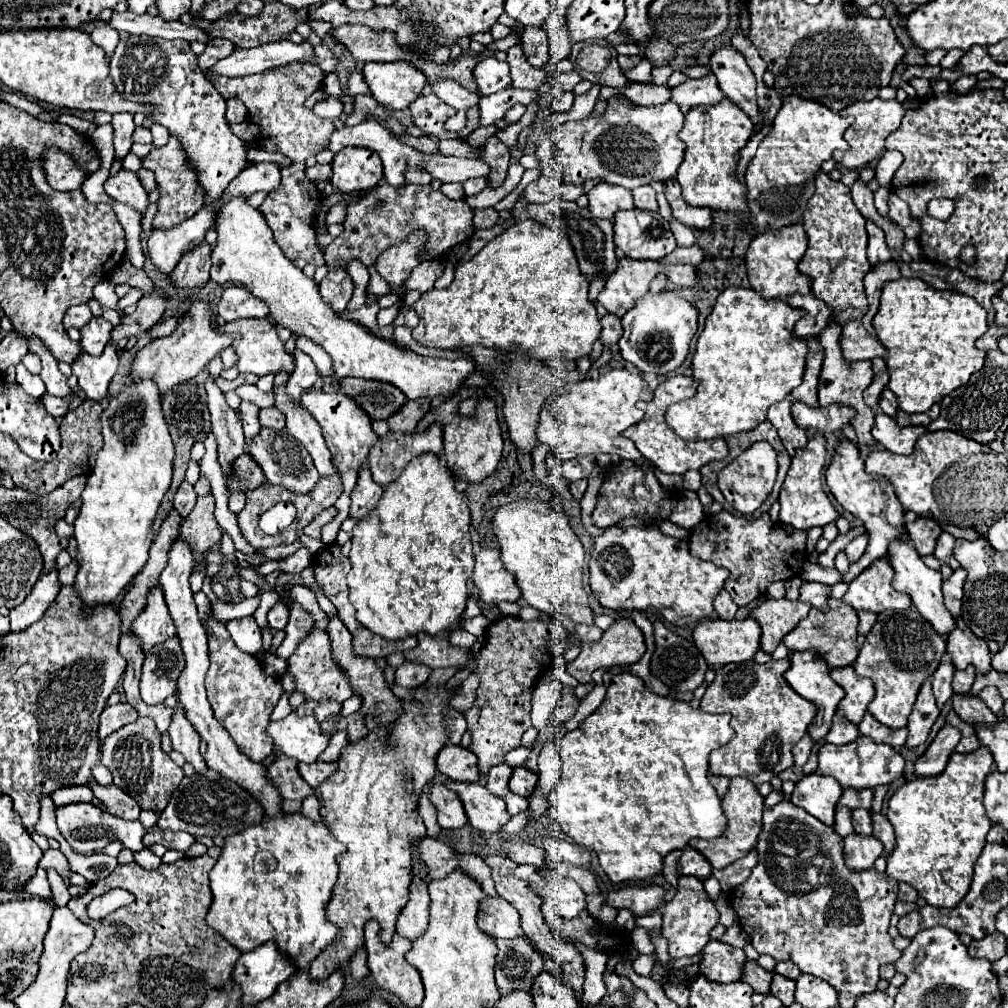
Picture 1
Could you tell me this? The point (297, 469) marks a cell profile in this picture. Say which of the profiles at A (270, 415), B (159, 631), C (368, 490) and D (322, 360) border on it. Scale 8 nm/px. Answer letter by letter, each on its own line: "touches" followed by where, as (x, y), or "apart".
A: touches (272, 428)
B: apart
C: apart
D: apart

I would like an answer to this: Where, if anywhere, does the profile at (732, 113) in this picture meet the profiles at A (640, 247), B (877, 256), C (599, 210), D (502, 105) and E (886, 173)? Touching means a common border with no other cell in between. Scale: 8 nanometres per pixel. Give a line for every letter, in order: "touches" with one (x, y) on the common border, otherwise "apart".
A: apart
B: apart
C: apart
D: apart
E: apart

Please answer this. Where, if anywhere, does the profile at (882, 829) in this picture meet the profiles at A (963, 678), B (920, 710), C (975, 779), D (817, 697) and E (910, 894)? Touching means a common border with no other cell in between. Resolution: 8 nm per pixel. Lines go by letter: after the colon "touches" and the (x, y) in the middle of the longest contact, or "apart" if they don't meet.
A: apart
B: apart
C: touches (894, 834)
D: apart
E: apart

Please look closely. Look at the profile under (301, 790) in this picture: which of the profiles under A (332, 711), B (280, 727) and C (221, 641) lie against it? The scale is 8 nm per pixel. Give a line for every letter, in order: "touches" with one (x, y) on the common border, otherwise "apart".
A: apart
B: touches (286, 755)
C: touches (275, 752)

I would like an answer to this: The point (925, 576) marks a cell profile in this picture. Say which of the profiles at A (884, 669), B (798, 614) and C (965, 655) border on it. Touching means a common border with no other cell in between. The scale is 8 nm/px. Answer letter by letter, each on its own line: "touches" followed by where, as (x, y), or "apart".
A: touches (928, 622)
B: apart
C: touches (953, 629)

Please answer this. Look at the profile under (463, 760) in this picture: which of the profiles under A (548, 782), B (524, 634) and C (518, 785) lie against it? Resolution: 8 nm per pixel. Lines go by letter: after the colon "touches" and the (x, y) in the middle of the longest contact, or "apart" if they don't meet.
A: apart
B: touches (477, 761)
C: apart

